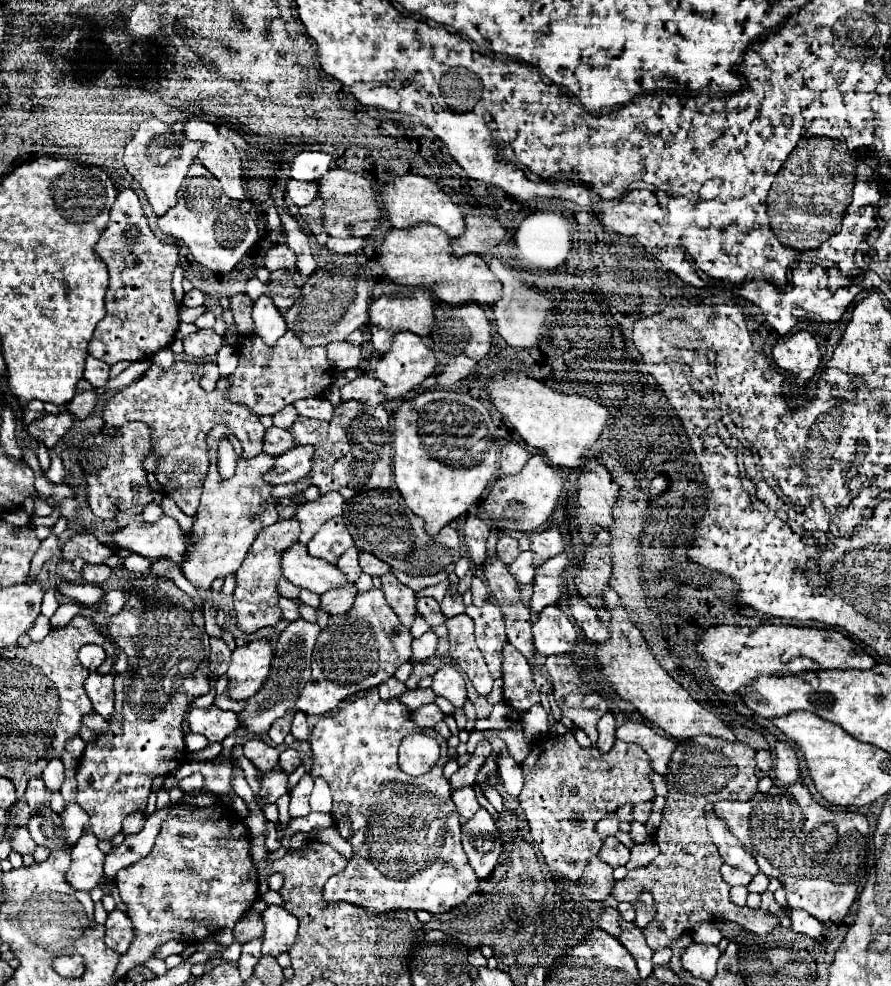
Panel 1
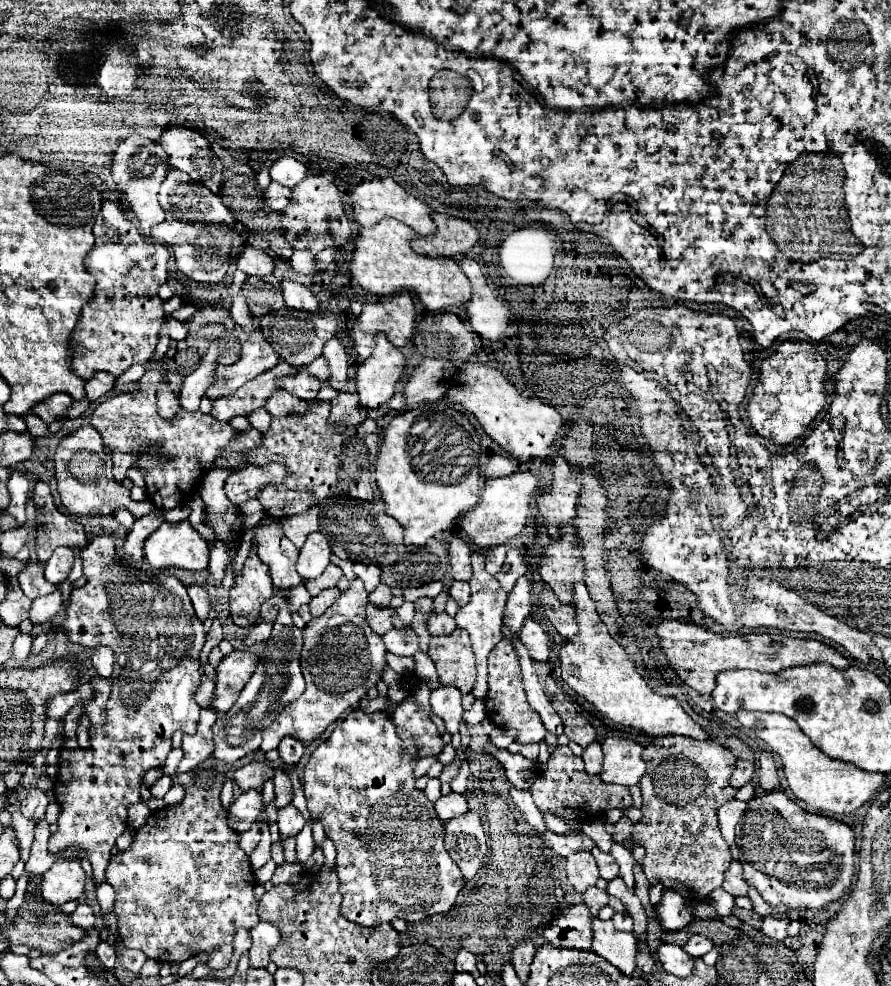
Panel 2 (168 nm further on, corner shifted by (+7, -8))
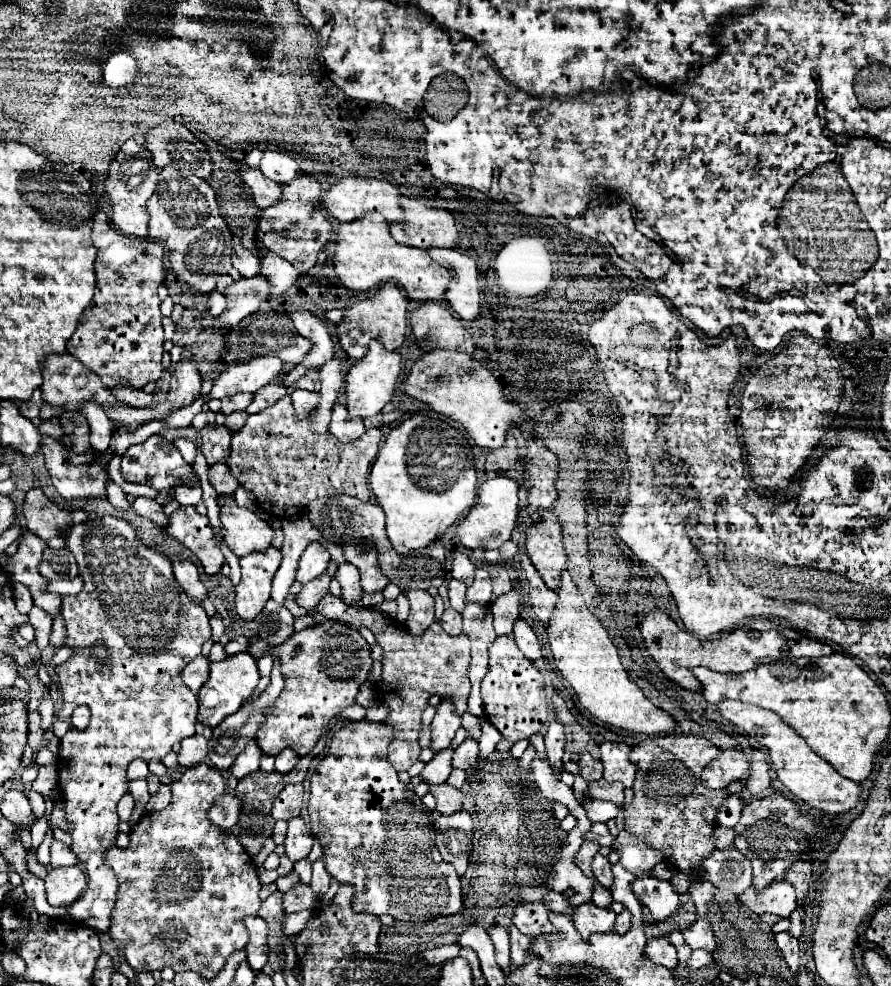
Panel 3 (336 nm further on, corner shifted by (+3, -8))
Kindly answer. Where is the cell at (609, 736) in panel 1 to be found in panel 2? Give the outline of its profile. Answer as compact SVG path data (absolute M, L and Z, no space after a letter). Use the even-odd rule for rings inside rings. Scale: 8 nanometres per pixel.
M592 742L582 752L582 760L584 760L584 770L588 774L598 774L602 770L602 746L598 742Z

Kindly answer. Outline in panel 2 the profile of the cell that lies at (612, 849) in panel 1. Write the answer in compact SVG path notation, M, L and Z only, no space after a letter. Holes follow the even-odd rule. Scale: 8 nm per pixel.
M594 848L592 850L592 856L598 864L598 872L600 872L600 878L604 880L614 880L618 876L618 864L614 862L614 858L610 854L604 854L600 848Z

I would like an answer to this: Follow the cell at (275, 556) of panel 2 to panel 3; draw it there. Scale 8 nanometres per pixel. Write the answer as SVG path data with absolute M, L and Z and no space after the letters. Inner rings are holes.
M226 496L220 514L222 536L236 556L264 552L272 546L274 528L266 520L262 520L256 512L236 506L234 496Z

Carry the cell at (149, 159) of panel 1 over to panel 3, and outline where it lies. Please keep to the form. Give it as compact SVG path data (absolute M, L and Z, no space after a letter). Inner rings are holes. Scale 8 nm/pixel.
M130 138L122 144L120 152L116 154L116 158L110 166L108 180L106 180L106 192L112 202L112 222L118 230L122 230L130 236L140 236L140 238L148 236L150 214L148 214L146 202L154 194L158 172L160 172L158 166L152 166L152 154L148 154L146 146L138 144L134 138Z

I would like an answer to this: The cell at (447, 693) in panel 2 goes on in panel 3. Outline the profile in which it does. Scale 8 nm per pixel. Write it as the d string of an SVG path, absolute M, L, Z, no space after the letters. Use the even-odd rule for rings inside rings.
M442 698L442 702L436 706L436 716L432 720L432 746L430 748L434 750L448 748L458 728L460 728L460 716L456 714L456 706L452 704L452 698Z

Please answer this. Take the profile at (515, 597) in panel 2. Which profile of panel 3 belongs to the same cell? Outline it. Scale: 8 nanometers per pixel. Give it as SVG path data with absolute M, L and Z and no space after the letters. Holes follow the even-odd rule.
M510 590L508 594L502 594L492 602L492 614L494 614L494 628L496 634L512 634L514 622L520 618L520 594L516 590Z

